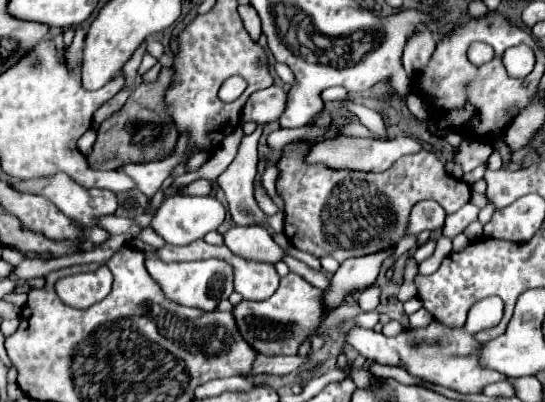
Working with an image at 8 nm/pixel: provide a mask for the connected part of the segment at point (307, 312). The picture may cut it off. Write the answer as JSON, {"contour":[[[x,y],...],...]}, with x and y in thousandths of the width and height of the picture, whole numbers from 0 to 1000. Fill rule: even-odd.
{"contour":[[[528,682],[514,692],[514,716],[481,751],[444,746],[429,761],[429,791],[444,841],[466,871],[506,886],[506,881],[543,881],[547,861],[569,836],[576,811],[591,786],[591,721],[565,706],[547,682]]]}

